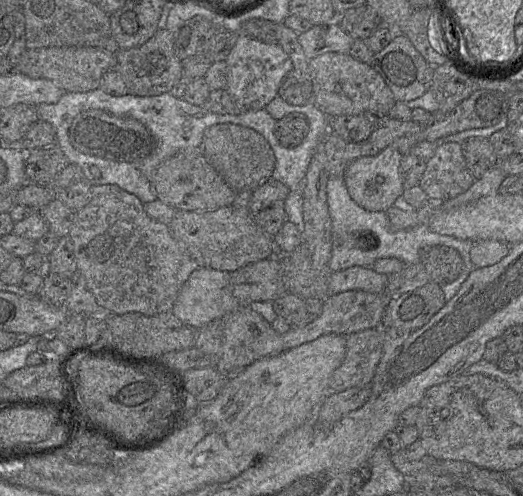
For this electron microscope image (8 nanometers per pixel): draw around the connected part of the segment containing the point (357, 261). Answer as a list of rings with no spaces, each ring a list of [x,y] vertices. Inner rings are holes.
[[[329,177],[326,192],[331,220],[331,258],[328,264],[330,272],[341,271],[353,266],[372,268],[376,260],[386,257],[397,258],[405,266],[413,265],[420,263],[419,252],[422,248],[447,246],[458,251],[464,261],[464,270],[459,277],[450,284],[440,285],[445,299],[449,301],[475,269],[470,260],[470,250],[475,241],[441,235],[431,231],[426,225],[400,231],[392,230],[386,212],[368,211],[353,201],[346,188],[344,177]],[[367,241],[369,241],[369,245]]]

